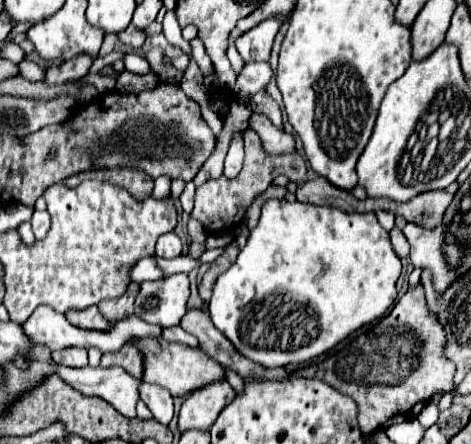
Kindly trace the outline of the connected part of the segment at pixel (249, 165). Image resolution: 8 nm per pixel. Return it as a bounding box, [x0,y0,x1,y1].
[192,127,306,233]

